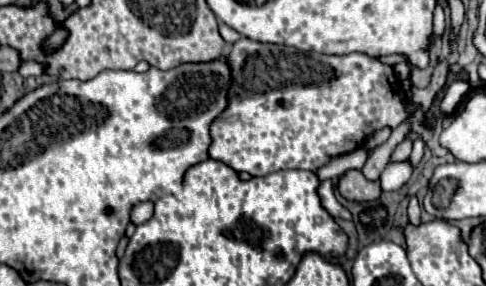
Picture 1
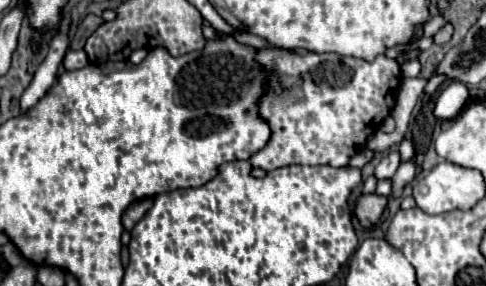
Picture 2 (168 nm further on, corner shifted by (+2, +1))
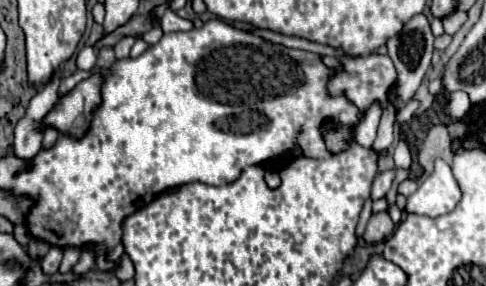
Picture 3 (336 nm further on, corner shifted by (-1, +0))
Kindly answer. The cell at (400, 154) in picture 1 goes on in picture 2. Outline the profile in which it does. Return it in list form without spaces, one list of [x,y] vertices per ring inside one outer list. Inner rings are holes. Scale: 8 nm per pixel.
[[[389,152],[389,154],[385,154],[385,156],[381,158],[381,162],[377,164],[377,168],[375,168],[375,176],[377,176],[379,180],[381,180],[381,178],[393,178],[399,162],[401,162],[399,152]]]

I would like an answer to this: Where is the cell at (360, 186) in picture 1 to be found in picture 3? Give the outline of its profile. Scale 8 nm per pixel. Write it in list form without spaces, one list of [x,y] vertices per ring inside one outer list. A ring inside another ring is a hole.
[[[386,211],[372,215],[370,221],[368,221],[368,227],[366,227],[366,233],[364,233],[364,241],[366,243],[386,241],[394,233],[394,229],[396,229],[396,225],[392,223],[392,219]]]

